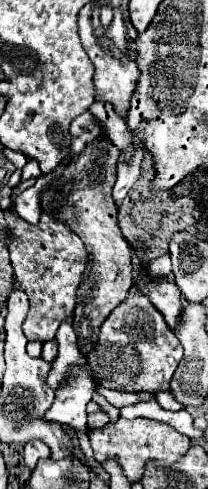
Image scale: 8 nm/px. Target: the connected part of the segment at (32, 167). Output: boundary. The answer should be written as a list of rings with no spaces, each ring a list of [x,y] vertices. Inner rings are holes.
[[[30,159],[28,163],[26,163],[26,167],[22,169],[22,179],[26,181],[26,179],[36,179],[36,177],[40,177],[42,175],[42,171],[40,171],[40,165],[38,165],[38,161],[36,159]]]

